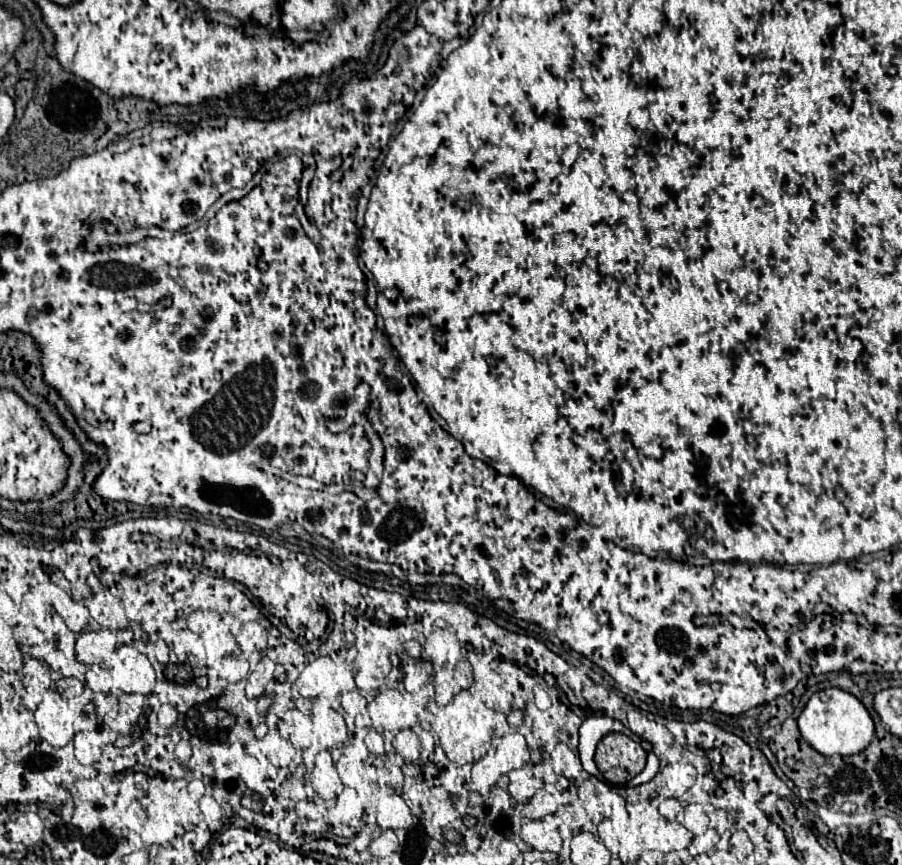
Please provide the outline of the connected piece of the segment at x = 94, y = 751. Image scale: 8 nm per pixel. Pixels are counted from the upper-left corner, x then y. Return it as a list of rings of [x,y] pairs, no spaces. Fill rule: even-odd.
[[[83,713],[78,715],[76,735],[68,745],[74,747],[74,757],[82,765],[92,765],[100,759],[100,724],[97,729],[97,723],[97,719],[90,719]],[[92,725],[94,725],[93,733],[91,732]]]

